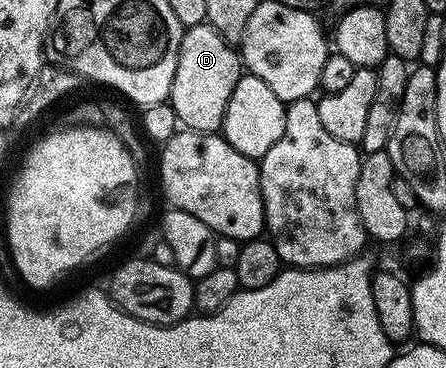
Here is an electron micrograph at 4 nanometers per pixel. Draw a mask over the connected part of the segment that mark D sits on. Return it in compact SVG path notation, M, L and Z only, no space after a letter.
M212 25L186 26L169 98L180 126L196 133L219 133L223 128L225 107L229 107L229 95L233 95L233 87L237 87L244 73L240 50Z

